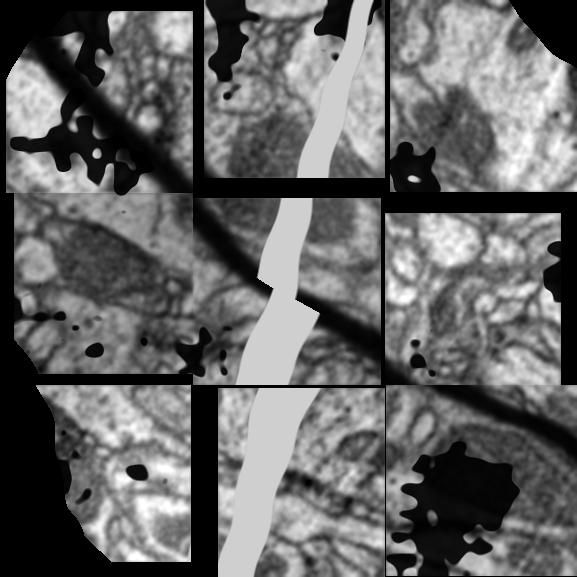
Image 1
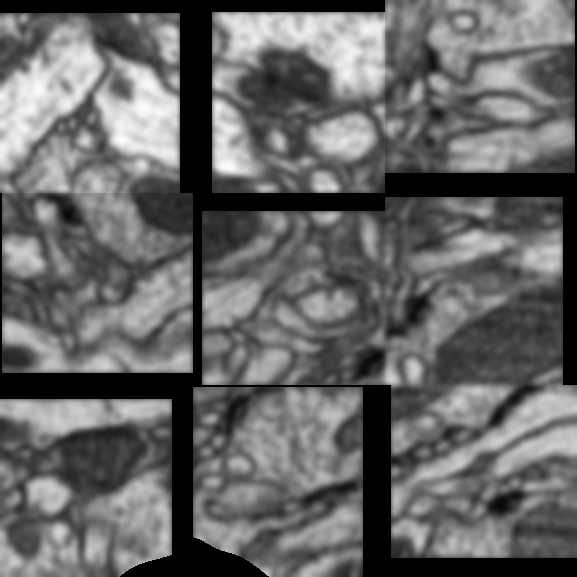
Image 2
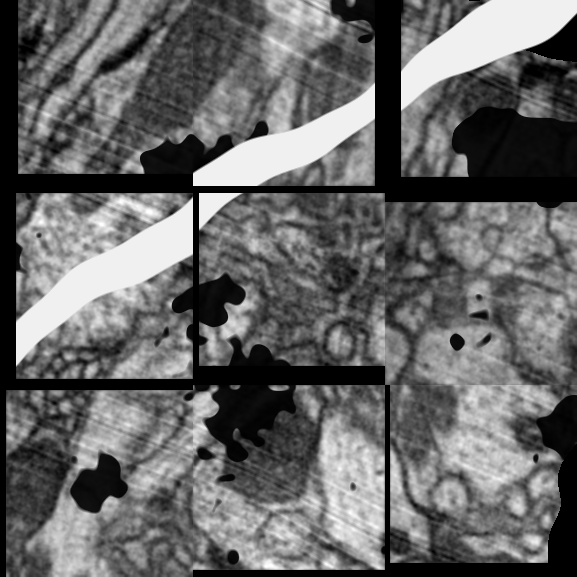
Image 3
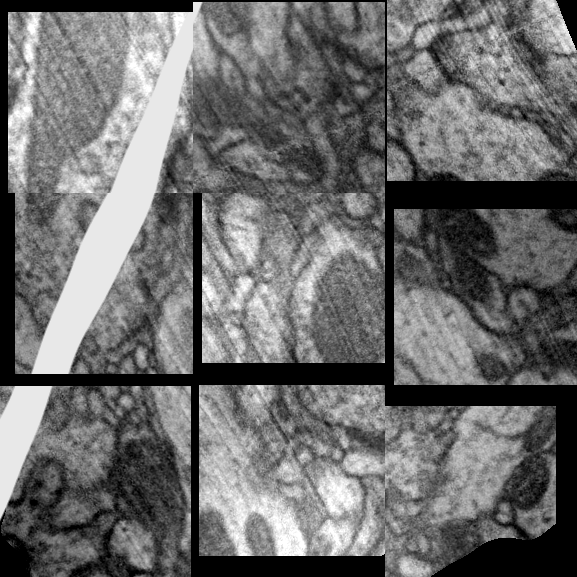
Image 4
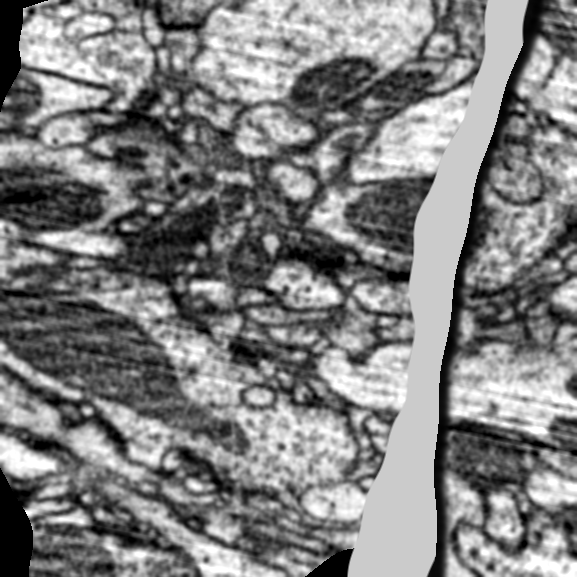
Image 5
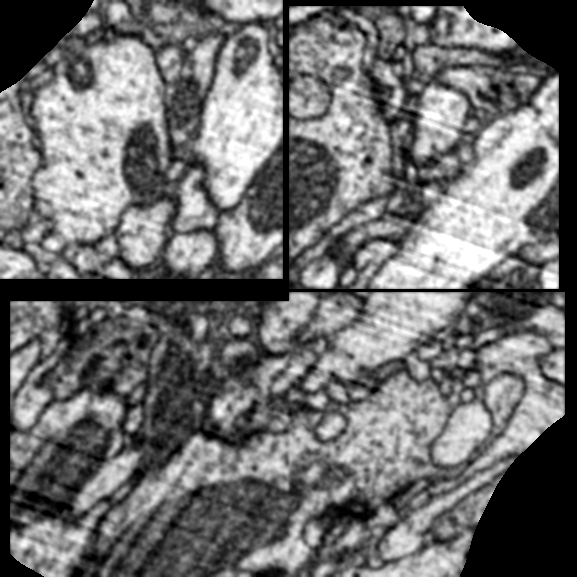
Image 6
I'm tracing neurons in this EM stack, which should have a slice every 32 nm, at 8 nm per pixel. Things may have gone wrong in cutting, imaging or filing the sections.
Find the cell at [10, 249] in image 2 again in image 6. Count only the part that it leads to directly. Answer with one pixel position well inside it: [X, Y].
[437, 124]

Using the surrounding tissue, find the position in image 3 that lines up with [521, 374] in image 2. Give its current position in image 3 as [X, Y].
[179, 34]

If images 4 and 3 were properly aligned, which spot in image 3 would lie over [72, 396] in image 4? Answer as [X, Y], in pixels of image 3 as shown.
[31, 363]

